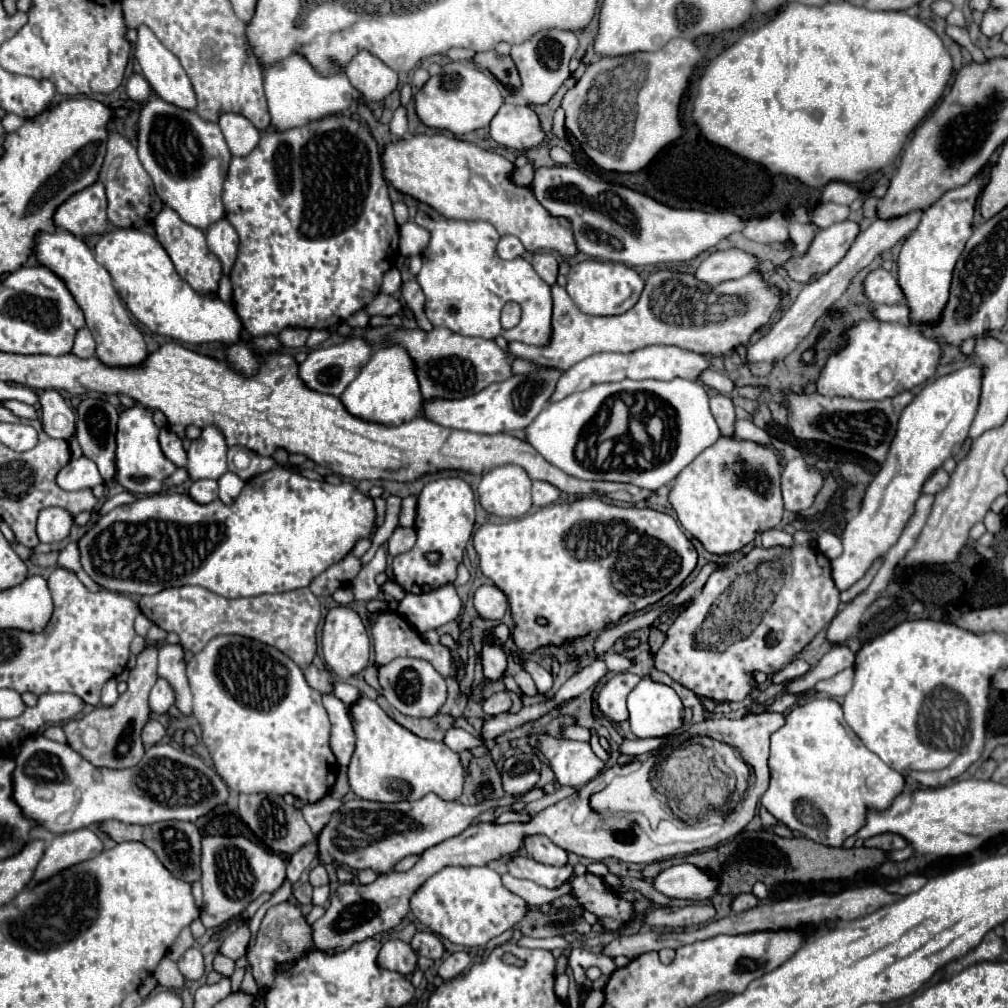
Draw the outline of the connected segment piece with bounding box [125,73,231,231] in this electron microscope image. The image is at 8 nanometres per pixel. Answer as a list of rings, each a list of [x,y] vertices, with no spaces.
[[[131,73],[125,93],[131,101],[141,105],[137,149],[141,165],[155,183],[157,195],[165,205],[173,207],[185,223],[205,231],[213,221],[225,215],[221,189],[231,153],[219,125],[201,119],[195,111],[163,101],[151,91],[149,81],[141,73]]]

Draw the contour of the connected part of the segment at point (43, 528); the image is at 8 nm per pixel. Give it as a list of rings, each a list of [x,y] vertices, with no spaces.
[[[47,507],[37,517],[37,537],[43,543],[55,543],[69,535],[73,527],[73,517],[61,507]]]

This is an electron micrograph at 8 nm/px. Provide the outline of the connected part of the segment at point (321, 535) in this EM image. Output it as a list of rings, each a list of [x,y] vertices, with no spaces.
[[[273,467],[267,473],[261,473],[253,479],[249,479],[241,491],[241,495],[237,497],[237,501],[233,501],[233,505],[221,505],[219,499],[207,503],[207,505],[199,505],[195,503],[189,495],[181,495],[181,493],[159,493],[159,495],[151,495],[151,497],[143,497],[137,499],[131,505],[121,505],[115,507],[113,511],[109,511],[107,515],[103,515],[79,541],[79,551],[81,551],[81,565],[85,569],[85,573],[101,587],[115,591],[115,593],[131,593],[131,595],[155,595],[167,587],[179,587],[179,585],[199,585],[205,587],[217,595],[223,595],[227,599],[237,599],[237,597],[255,597],[255,595],[263,595],[263,593],[283,593],[283,591],[293,591],[293,589],[301,589],[307,587],[319,573],[323,573],[329,565],[335,565],[337,561],[341,561],[351,549],[353,545],[363,539],[369,537],[373,533],[375,527],[375,507],[373,507],[373,499],[365,497],[355,485],[351,483],[341,483],[341,485],[331,485],[325,481],[311,481],[299,473],[291,473],[289,469],[281,469],[281,467]]]

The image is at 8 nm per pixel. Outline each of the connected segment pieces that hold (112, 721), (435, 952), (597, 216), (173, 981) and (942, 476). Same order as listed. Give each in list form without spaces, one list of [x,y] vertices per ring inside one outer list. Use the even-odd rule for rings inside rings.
[[[147,647],[145,651],[139,653],[137,665],[129,675],[127,681],[129,689],[119,697],[119,701],[113,707],[95,707],[83,719],[73,719],[63,725],[69,747],[81,753],[95,767],[105,765],[113,769],[125,769],[137,765],[137,761],[141,761],[145,753],[141,743],[141,731],[151,717],[147,697],[155,681],[157,681],[157,649]]]
[[[427,931],[415,933],[415,937],[411,939],[411,947],[417,955],[429,957],[429,959],[441,959],[445,953],[445,947],[439,941],[439,937],[433,933],[427,933]]]
[[[541,167],[535,171],[533,179],[533,191],[539,203],[555,217],[567,217],[573,223],[577,247],[581,253],[587,253],[597,259],[607,259],[615,263],[625,263],[629,267],[639,265],[657,265],[657,263],[683,263],[691,261],[703,251],[715,247],[719,241],[727,239],[731,233],[743,231],[747,225],[745,219],[733,215],[733,213],[705,213],[695,209],[673,209],[667,205],[661,205],[653,201],[651,197],[631,191],[621,185],[613,185],[607,181],[593,181],[587,175],[583,175],[579,169],[573,167]]]
[[[163,957],[163,961],[157,965],[153,977],[157,979],[159,985],[163,985],[167,989],[179,989],[185,983],[185,979],[181,977],[181,971],[179,969],[171,969],[171,959],[169,957]]]
[[[939,467],[939,469],[925,481],[923,493],[935,495],[935,493],[939,493],[941,489],[945,489],[945,485],[949,485],[949,473],[947,473],[943,467]]]

